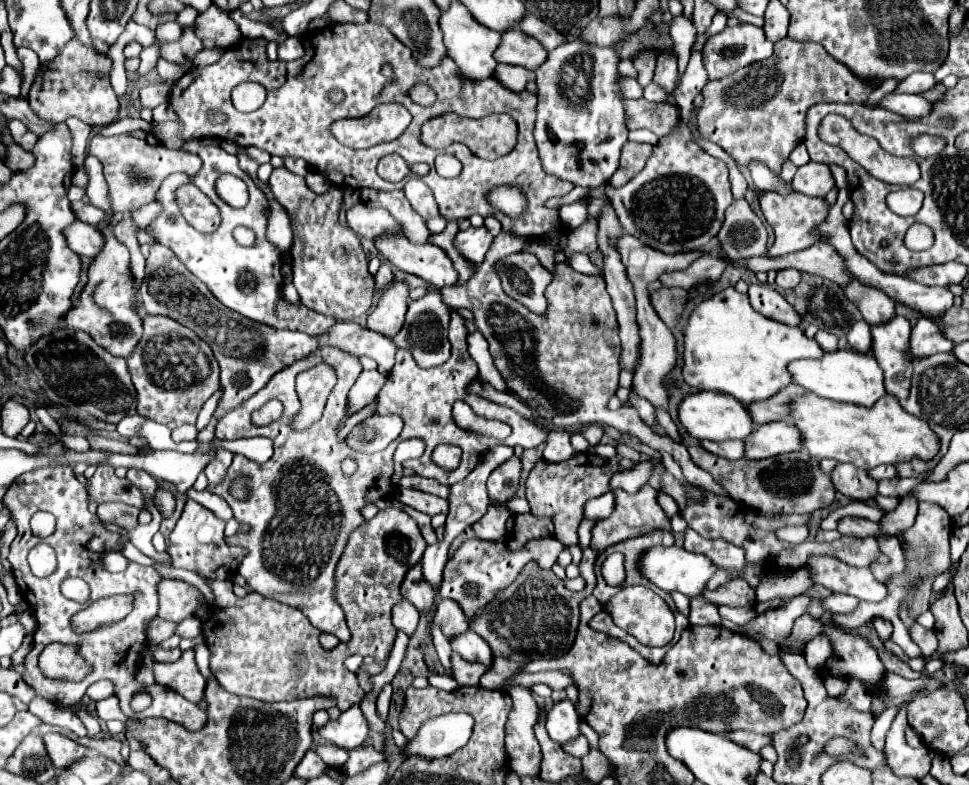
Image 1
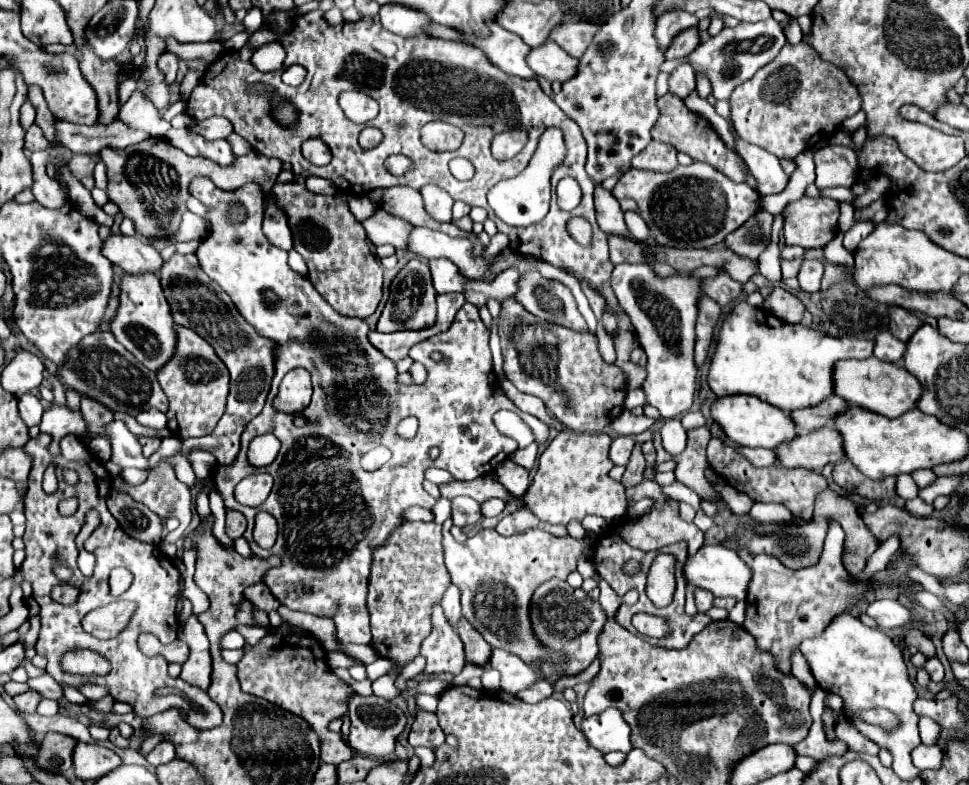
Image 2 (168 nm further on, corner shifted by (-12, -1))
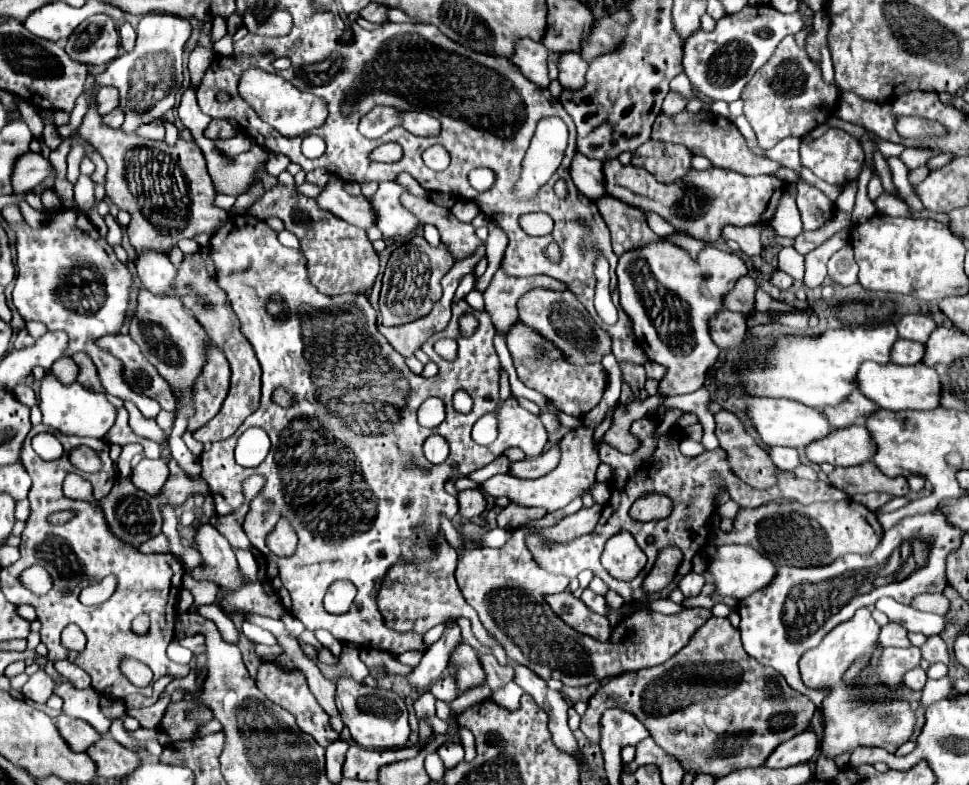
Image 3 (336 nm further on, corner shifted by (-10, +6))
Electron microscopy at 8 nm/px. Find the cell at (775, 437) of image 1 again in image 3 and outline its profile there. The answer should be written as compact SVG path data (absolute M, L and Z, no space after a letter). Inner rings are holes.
M850 426L846 430L832 430L832 434L828 434L826 438L806 446L806 456L810 462L816 462L816 464L828 462L832 466L858 466L872 460L874 450L878 448L874 446L874 440L870 438L870 432L866 430L866 426Z

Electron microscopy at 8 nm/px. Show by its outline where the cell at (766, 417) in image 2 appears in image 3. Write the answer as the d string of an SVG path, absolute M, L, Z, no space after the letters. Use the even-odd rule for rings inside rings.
M750 398L748 400L748 412L754 422L754 428L762 436L762 440L768 446L790 446L790 448L804 448L810 442L826 438L826 434L832 432L832 426L828 418L816 410L808 408L794 400L778 400L778 398Z

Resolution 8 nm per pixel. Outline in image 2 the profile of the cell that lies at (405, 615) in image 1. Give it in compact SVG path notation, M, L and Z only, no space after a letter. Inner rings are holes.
M418 655L404 671L402 671L402 679L414 679L414 677L418 677L420 673L424 671L424 657L422 655Z

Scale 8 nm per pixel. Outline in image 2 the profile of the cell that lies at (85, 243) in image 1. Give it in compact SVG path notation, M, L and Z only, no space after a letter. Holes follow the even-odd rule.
M112 233L102 243L102 253L104 257L108 257L108 261L122 267L126 273L144 273L144 271L158 273L162 265L160 253L140 237L126 237Z

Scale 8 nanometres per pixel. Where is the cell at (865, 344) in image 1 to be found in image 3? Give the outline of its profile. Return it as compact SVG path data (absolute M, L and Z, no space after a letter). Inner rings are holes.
M896 340L892 348L892 362L894 364L918 364L922 362L926 352L926 346L920 342L906 342L906 340Z

